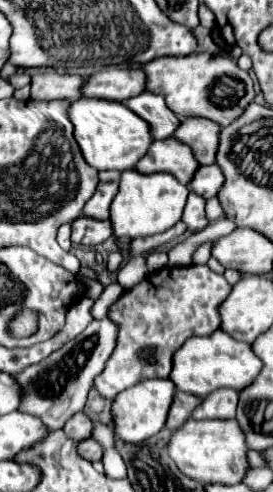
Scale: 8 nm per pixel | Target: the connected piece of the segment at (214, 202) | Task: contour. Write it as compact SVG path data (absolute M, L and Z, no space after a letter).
M217 198L207 200L207 210L205 210L205 214L207 214L207 220L209 220L209 222L215 222L217 218L221 218L221 216L223 216L223 210L221 210L221 206L219 206L219 200L217 200Z

